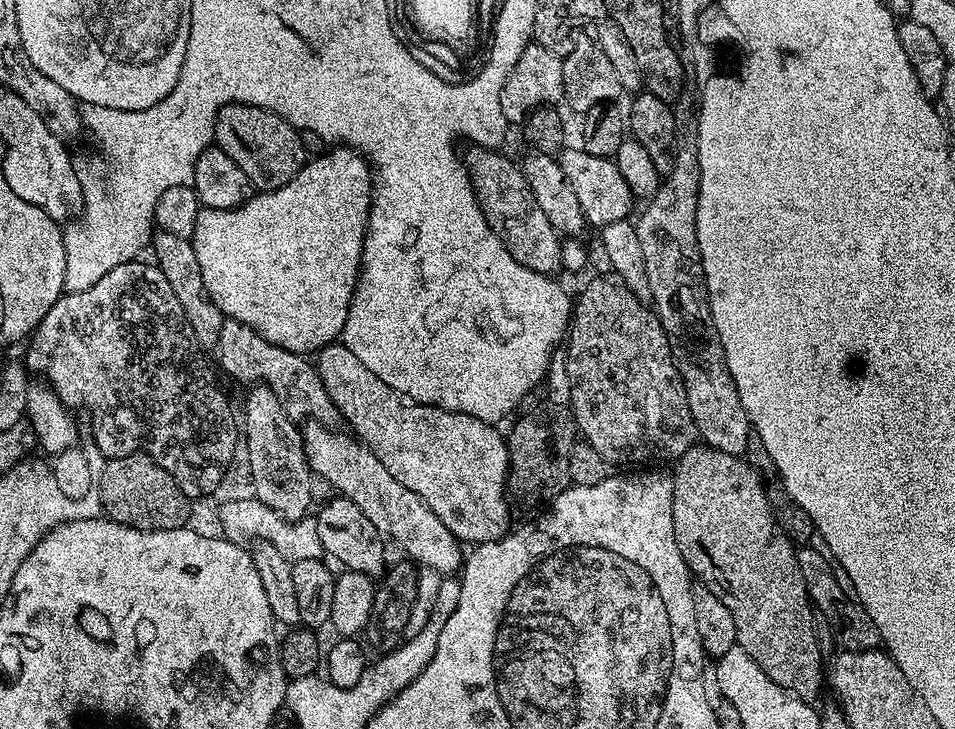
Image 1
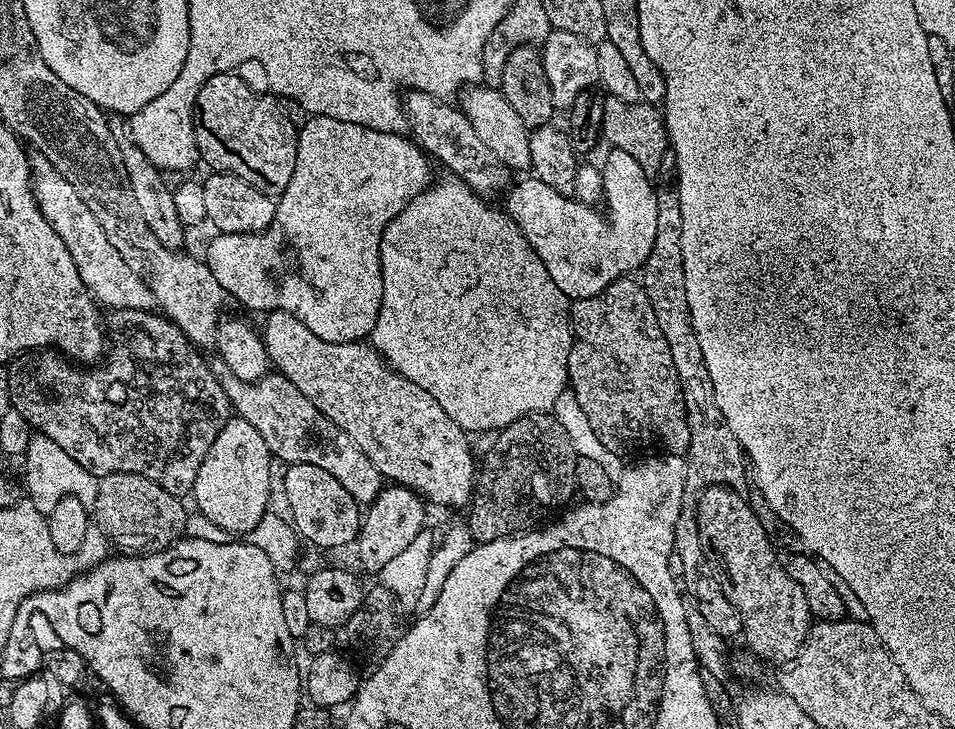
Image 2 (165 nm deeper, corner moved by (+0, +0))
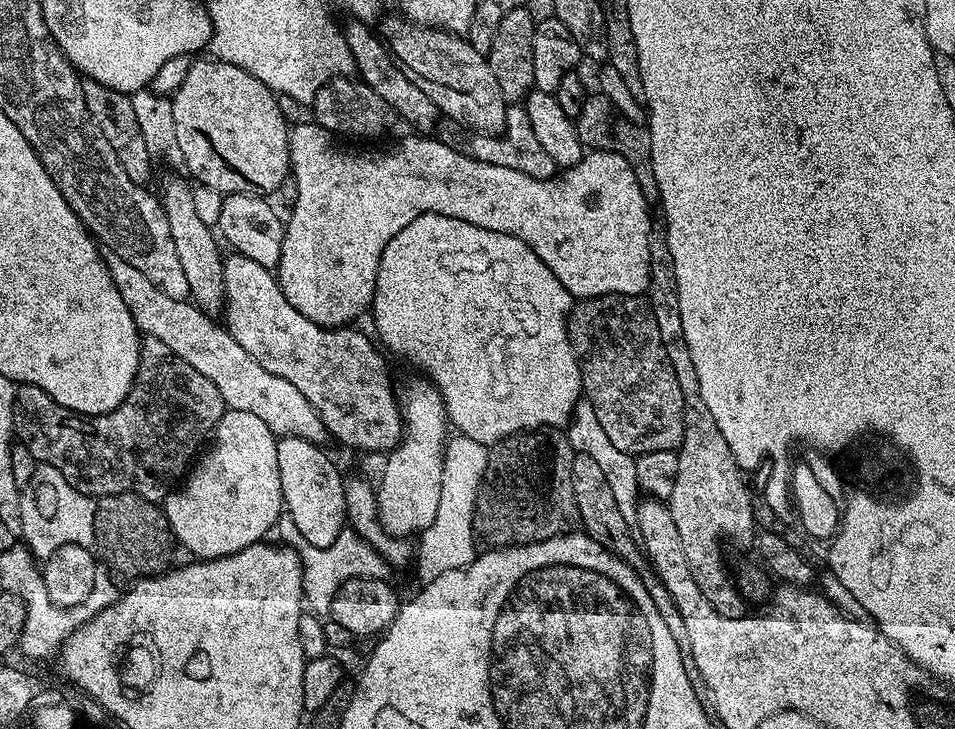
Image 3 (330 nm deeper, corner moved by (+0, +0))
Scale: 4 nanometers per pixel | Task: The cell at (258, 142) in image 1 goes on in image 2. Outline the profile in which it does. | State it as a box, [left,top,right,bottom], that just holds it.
[194,71,297,198]

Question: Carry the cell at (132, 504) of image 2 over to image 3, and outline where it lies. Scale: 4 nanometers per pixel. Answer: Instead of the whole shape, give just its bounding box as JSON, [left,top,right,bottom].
[94,492,174,582]

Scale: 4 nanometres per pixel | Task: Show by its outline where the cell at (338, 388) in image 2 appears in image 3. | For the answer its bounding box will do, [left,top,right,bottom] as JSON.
[222,254,404,454]

